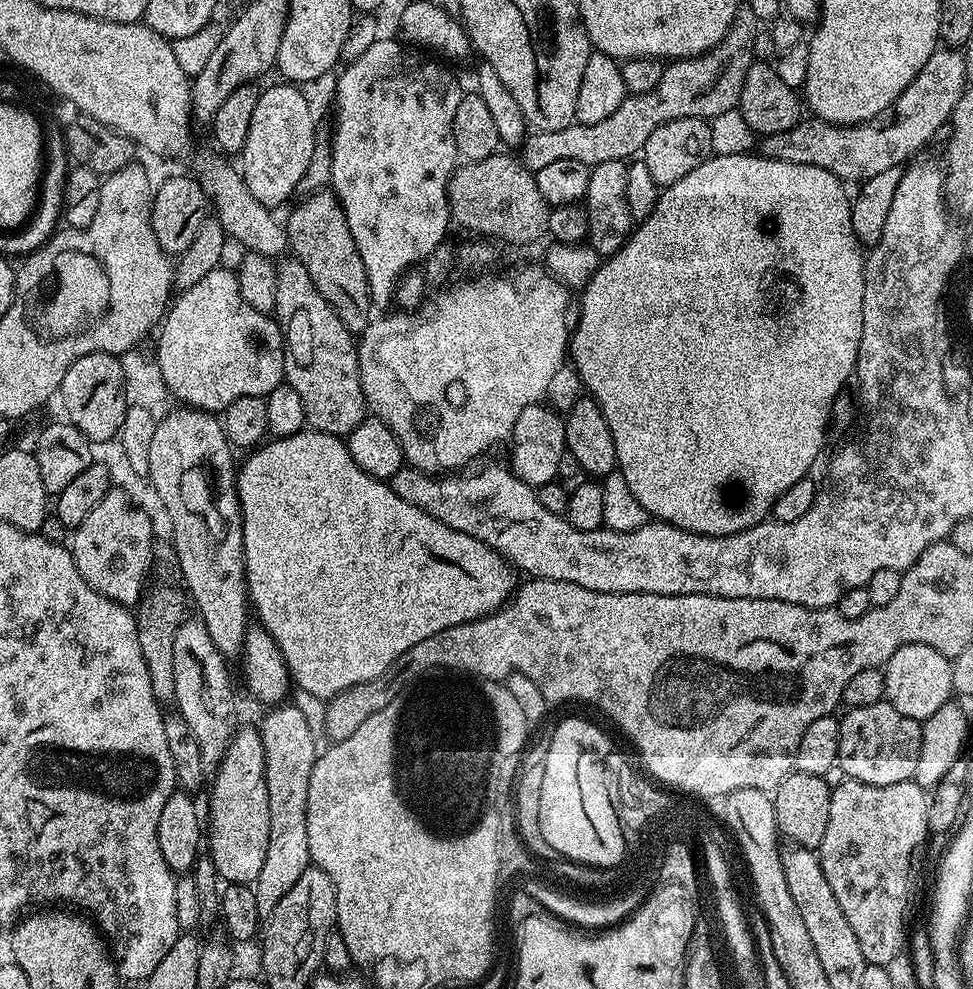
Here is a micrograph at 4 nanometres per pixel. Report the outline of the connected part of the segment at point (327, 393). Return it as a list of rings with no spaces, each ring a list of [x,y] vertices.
[[[295,258],[279,261],[276,270],[276,311],[280,331],[284,333],[284,379],[302,398],[302,410],[306,410],[306,424],[309,429],[325,432],[331,436],[346,438],[362,422],[366,415],[366,405],[360,385],[360,363],[356,357],[357,341],[353,333],[334,314],[330,302],[318,294],[318,286],[306,274],[306,266]]]

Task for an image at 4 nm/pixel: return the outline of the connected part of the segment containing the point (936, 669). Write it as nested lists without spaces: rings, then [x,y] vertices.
[[[907,644],[894,650],[894,654],[890,654],[888,661],[883,664],[882,671],[884,700],[903,716],[926,721],[930,714],[934,714],[934,710],[953,699],[951,659],[925,644]]]

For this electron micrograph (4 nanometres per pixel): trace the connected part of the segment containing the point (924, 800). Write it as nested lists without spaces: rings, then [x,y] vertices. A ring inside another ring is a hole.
[[[844,779],[836,788],[832,789],[830,798],[830,822],[826,822],[826,835],[822,837],[818,849],[820,865],[826,874],[826,882],[830,882],[830,890],[834,890],[834,898],[838,898],[838,906],[842,906],[842,914],[846,914],[846,922],[850,922],[850,930],[854,930],[854,938],[858,938],[858,946],[862,946],[862,954],[869,964],[891,965],[891,960],[902,953],[906,948],[906,928],[904,923],[908,920],[908,895],[912,892],[912,859],[916,851],[924,844],[924,839],[930,836],[927,828],[926,810],[929,801],[929,793],[919,788],[915,779],[906,782],[898,782],[894,786],[870,786],[866,782]]]

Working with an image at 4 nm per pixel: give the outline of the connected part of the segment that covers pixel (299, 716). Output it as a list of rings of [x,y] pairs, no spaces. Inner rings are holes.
[[[289,702],[267,709],[264,721],[258,724],[264,751],[264,781],[270,810],[270,842],[266,846],[266,863],[254,885],[258,910],[261,914],[272,911],[282,894],[302,878],[310,866],[306,842],[306,794],[310,790],[310,774],[316,765],[318,747],[312,724],[300,708]]]

